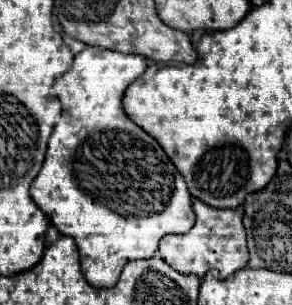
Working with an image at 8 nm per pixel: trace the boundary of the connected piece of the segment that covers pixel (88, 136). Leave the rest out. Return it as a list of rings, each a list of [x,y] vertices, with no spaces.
[[[86,46],[76,54],[72,68],[54,82],[54,94],[62,102],[62,120],[50,136],[48,154],[40,174],[32,182],[30,196],[62,234],[76,240],[82,272],[94,288],[114,286],[126,262],[152,258],[162,236],[190,232],[196,222],[186,180],[170,164],[162,146],[134,124],[122,108],[124,90],[142,76],[146,66],[148,60],[144,56]]]

